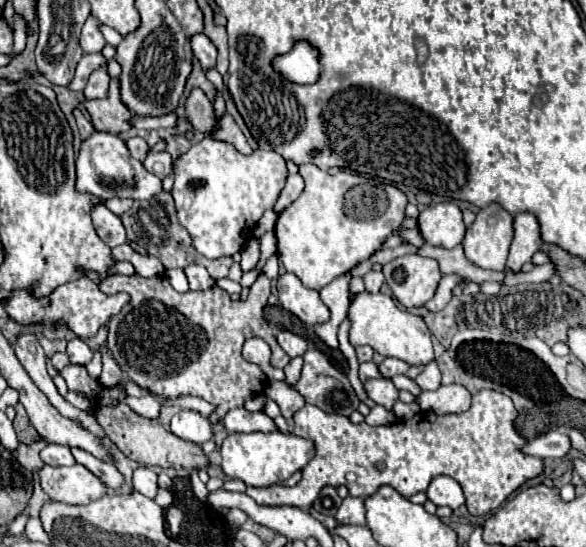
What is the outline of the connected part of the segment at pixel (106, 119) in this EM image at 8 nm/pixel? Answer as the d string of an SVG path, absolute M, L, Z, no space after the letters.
M113 77L109 83L109 93L103 99L85 99L81 109L89 115L95 131L101 133L123 133L131 129L131 109L121 101L119 79Z

